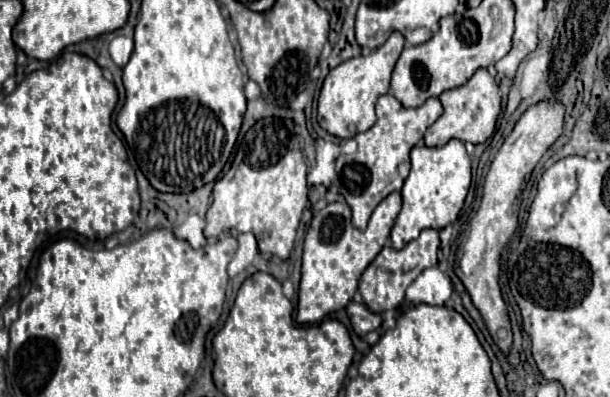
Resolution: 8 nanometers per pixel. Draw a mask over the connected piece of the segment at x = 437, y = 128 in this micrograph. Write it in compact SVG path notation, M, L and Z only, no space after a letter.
M477 69L473 77L455 89L449 89L439 95L439 101L443 103L443 115L427 129L425 133L425 145L427 147L441 147L449 139L459 139L459 141L469 141L473 145L487 141L497 125L497 117L501 113L501 95L499 87L493 79L493 75L487 69Z

